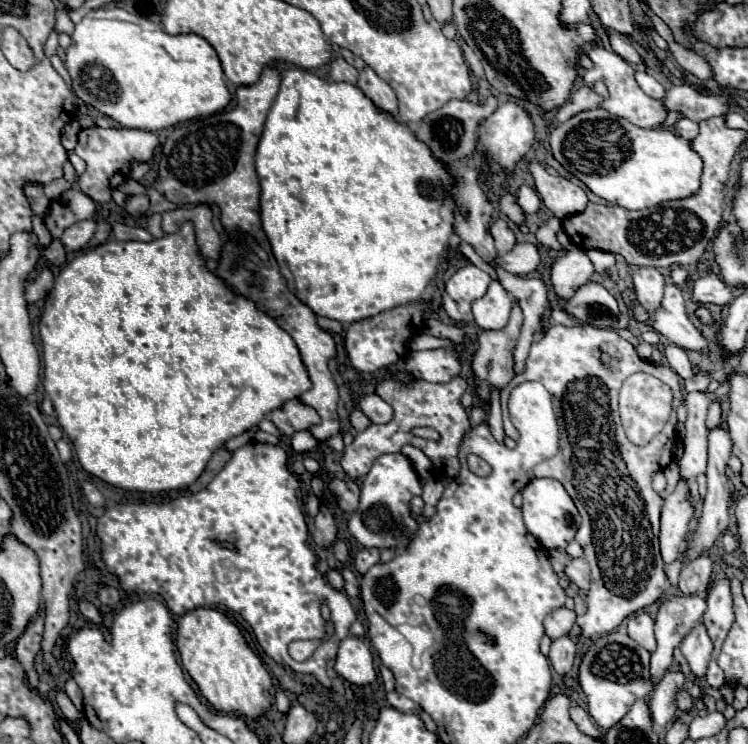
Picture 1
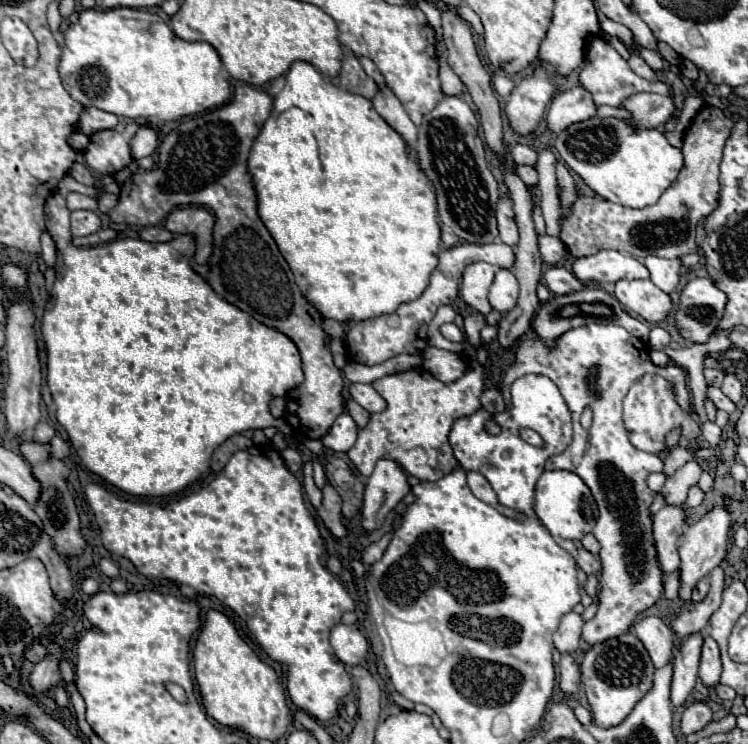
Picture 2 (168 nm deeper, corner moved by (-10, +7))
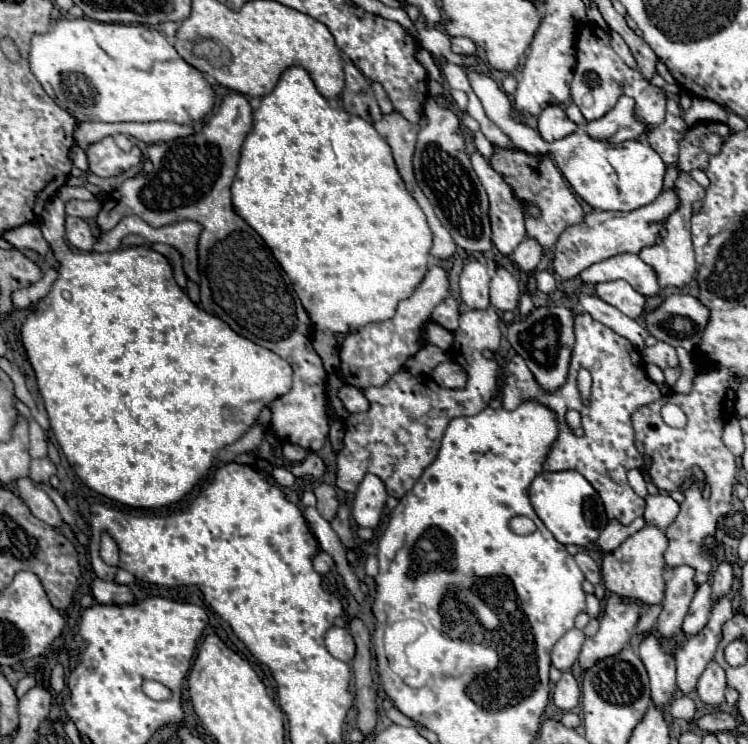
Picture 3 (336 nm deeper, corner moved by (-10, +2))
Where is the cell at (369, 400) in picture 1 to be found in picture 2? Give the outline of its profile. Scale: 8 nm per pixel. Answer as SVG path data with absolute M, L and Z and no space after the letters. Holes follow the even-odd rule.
M352 384L350 394L362 408L366 408L372 414L386 410L386 400L382 400L382 396L378 396L378 392L372 388L372 384Z

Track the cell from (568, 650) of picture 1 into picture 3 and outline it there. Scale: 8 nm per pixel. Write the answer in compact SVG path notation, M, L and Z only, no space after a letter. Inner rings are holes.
M562 673L560 681L554 687L554 695L552 701L558 709L562 711L572 711L574 707L578 707L580 701L580 687L578 681L570 675L570 673Z

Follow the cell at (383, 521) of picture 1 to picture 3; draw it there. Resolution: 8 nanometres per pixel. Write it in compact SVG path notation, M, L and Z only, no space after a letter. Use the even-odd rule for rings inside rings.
M368 473L360 485L358 485L358 491L354 495L354 501L352 501L352 517L354 521L360 525L360 527L370 527L374 529L380 521L380 515L382 515L382 509L386 505L386 499L388 499L388 493L386 493L386 487L384 483Z

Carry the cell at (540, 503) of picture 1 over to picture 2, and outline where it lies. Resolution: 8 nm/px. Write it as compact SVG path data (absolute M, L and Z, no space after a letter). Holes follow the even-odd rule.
M552 470L540 476L540 480L536 482L534 510L554 538L568 540L580 540L584 534L592 532L598 518L598 508L588 486L582 482L580 476L568 470Z

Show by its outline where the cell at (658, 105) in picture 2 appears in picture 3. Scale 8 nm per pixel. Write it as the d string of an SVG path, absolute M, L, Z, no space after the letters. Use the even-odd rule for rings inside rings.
M622 95L614 109L610 109L604 117L578 125L578 129L606 143L622 143L628 139L638 139L646 133L646 127L634 117L634 99L626 95Z

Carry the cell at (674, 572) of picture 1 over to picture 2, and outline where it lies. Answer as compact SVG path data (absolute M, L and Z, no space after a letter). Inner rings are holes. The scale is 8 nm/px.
M680 570L670 572L664 576L664 596L668 600L678 598L678 590L680 590Z

